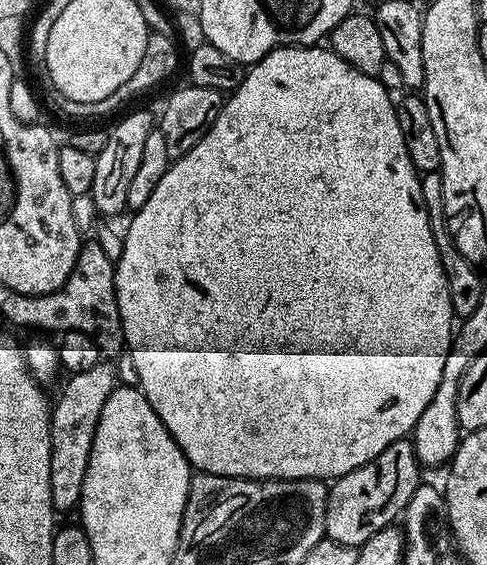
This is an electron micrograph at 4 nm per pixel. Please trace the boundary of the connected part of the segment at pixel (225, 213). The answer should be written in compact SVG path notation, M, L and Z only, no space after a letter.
M289 43L278 47L266 55L263 60L256 62L246 72L238 89L228 94L224 107L219 111L215 123L187 151L187 155L176 158L169 169L159 179L159 187L151 191L151 199L143 203L143 207L132 214L133 222L125 233L125 246L121 249L121 258L115 261L115 287L117 288L117 302L119 315L123 323L123 335L127 346L127 354L133 360L133 369L137 372L136 384L145 394L147 403L159 415L163 427L175 439L175 443L183 451L194 470L203 473L214 473L220 477L244 477L258 481L308 481L310 479L336 479L355 471L355 467L363 467L363 463L371 463L375 455L387 451L391 443L408 438L413 428L419 423L419 415L423 415L423 407L431 403L431 395L441 382L443 363L447 359L455 336L455 314L451 307L451 295L447 291L447 279L443 271L441 256L435 243L435 235L431 235L431 223L427 215L427 207L423 203L421 177L411 163L411 155L407 155L407 143L403 143L403 131L399 131L399 115L397 106L390 90L381 86L376 77L369 77L363 71L351 67L339 55L335 55L328 47L310 47L305 43Z

